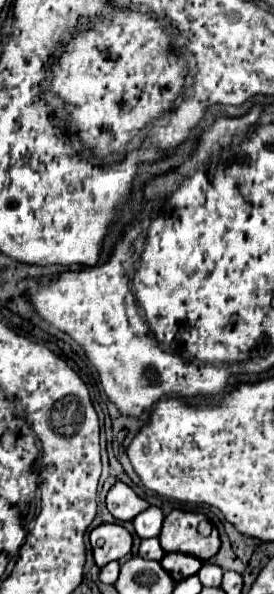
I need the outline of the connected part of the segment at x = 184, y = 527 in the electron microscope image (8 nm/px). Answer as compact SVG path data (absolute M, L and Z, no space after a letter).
M171 510L171 514L163 522L163 530L159 534L159 542L165 552L183 552L191 554L195 558L201 558L203 562L213 558L219 548L219 532L213 526L213 532L209 538L201 536L197 532L197 526L201 520L207 520L205 514L199 512L185 512L185 510Z

